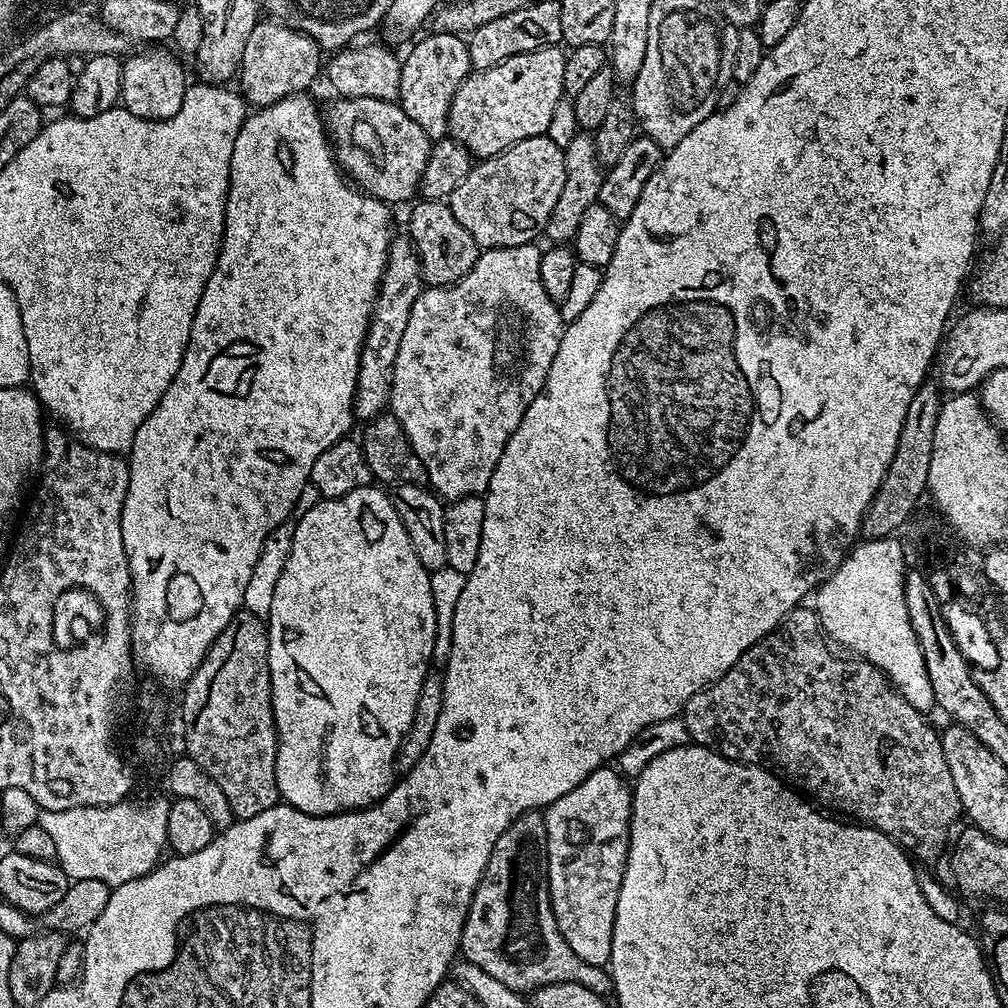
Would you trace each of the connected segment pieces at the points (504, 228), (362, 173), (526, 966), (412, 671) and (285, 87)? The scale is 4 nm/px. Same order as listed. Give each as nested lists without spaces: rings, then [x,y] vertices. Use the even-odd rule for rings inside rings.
[[[551,135],[535,136],[534,138],[526,138],[522,142],[518,142],[515,146],[508,149],[507,152],[501,152],[498,156],[484,158],[479,161],[471,170],[466,178],[466,182],[462,182],[462,186],[458,186],[458,190],[454,190],[454,194],[450,198],[450,207],[454,218],[458,218],[458,222],[462,224],[467,232],[472,235],[476,243],[481,249],[489,248],[513,248],[514,246],[522,246],[523,244],[531,244],[537,238],[536,235],[543,233],[548,226],[550,214],[554,214],[554,206],[558,203],[558,194],[562,194],[562,186],[566,186],[566,162],[564,161],[563,147],[558,143],[555,144],[551,140]]]
[[[336,98],[333,101],[328,112],[326,108],[326,131],[345,177],[361,192],[389,206],[404,204],[412,195],[415,197],[433,145],[422,126],[391,100]]]
[[[539,811],[523,812],[512,825],[500,835],[498,842],[494,842],[494,850],[490,854],[490,862],[486,862],[486,870],[482,874],[482,878],[476,887],[474,898],[469,900],[470,910],[466,914],[466,922],[462,926],[462,938],[460,939],[459,955],[465,961],[474,966],[478,966],[478,970],[484,970],[486,974],[490,974],[490,978],[496,978],[498,982],[502,982],[502,986],[506,986],[510,990],[521,994],[531,994],[538,988],[557,984],[558,982],[574,982],[586,986],[592,992],[601,994],[607,993],[610,988],[610,976],[604,968],[595,968],[586,962],[582,962],[580,958],[574,955],[566,942],[562,938],[562,934],[556,925],[556,919],[552,913],[552,902],[548,898],[548,873],[546,871],[546,853],[544,851],[544,839],[546,838],[546,830],[544,829],[544,818]]]
[[[376,486],[355,488],[337,500],[321,499],[316,502],[320,504],[314,505],[300,521],[295,521],[290,558],[286,558],[282,578],[278,578],[278,586],[274,586],[274,599],[270,602],[270,614],[266,621],[272,713],[276,723],[276,785],[283,803],[311,816],[334,816],[341,812],[371,808],[388,795],[394,783],[392,763],[396,760],[396,751],[416,720],[416,707],[420,704],[420,691],[428,676],[428,664],[433,663],[436,615],[432,578],[422,562],[418,562],[418,554],[414,554],[410,534],[406,534],[406,526],[402,526],[402,518],[398,518],[394,510],[391,495],[379,490],[384,491]]]
[[[264,18],[250,31],[250,38],[246,41],[242,60],[238,73],[239,91],[245,101],[256,108],[265,108],[268,104],[274,104],[279,100],[285,100],[288,96],[304,94],[309,91],[308,87],[316,80],[316,75],[321,75],[322,60],[320,64],[322,49],[318,41],[294,30],[286,22],[277,22],[272,18]]]

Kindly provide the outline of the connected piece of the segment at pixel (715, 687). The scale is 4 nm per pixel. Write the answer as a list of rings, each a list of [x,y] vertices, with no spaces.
[[[808,606],[794,609],[775,630],[763,636],[754,646],[750,646],[750,650],[746,650],[742,654],[742,658],[738,658],[738,662],[734,662],[734,666],[730,666],[730,670],[726,670],[726,674],[722,674],[722,678],[718,678],[710,687],[703,688],[701,692],[694,694],[694,698],[690,698],[690,702],[686,702],[682,719],[688,731],[689,741],[701,744],[703,748],[710,748],[728,760],[737,760],[739,764],[765,768],[777,780],[797,793],[803,794],[809,801],[819,805],[821,809],[833,808],[834,811],[841,812],[841,814],[836,813],[841,817],[851,818],[870,828],[888,826],[884,824],[902,824],[902,827],[898,826],[892,830],[895,837],[900,838],[900,835],[905,832],[908,837],[914,838],[922,844],[927,843],[934,848],[940,847],[948,834],[948,827],[962,816],[958,790],[954,790],[954,778],[950,778],[950,766],[946,766],[946,758],[942,754],[940,732],[932,729],[924,721],[925,713],[923,711],[910,706],[900,696],[900,693],[893,688],[892,681],[880,669],[859,658],[843,660],[842,657],[835,656],[831,650],[833,651],[820,627],[820,620],[816,617],[815,611]]]

